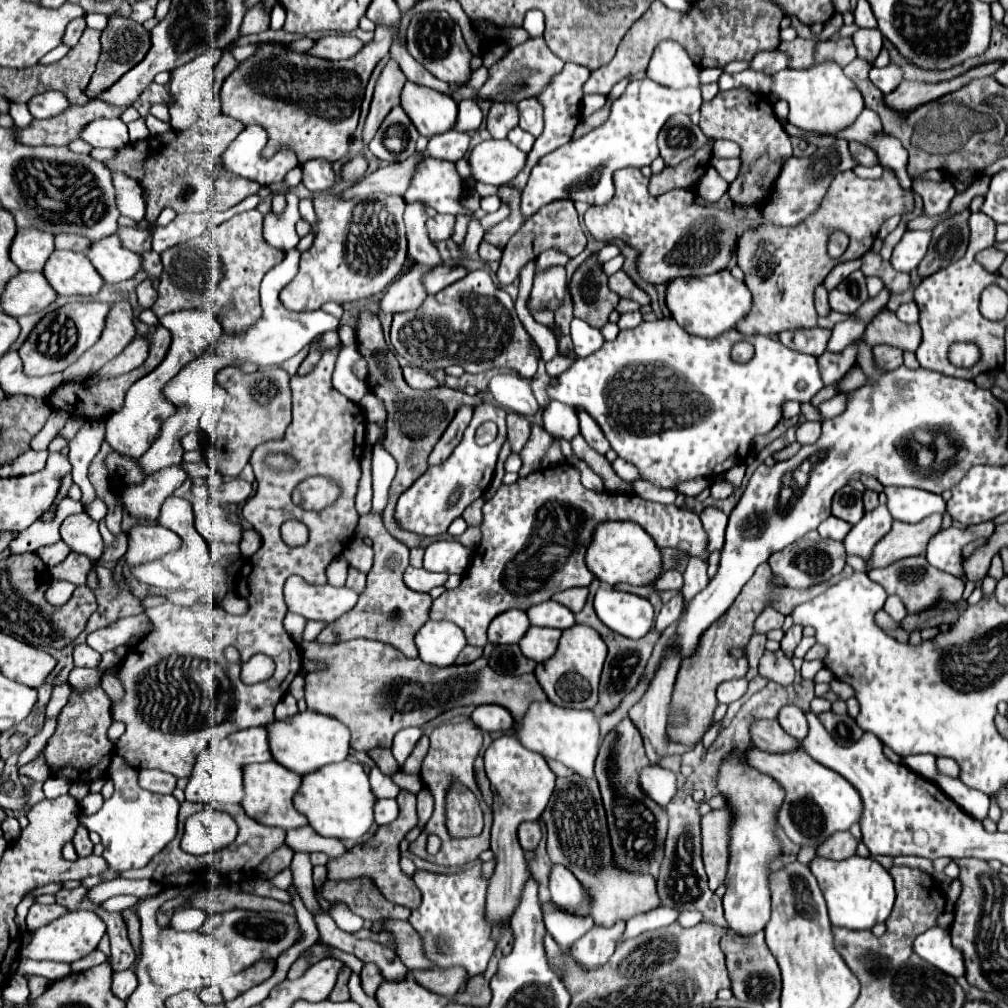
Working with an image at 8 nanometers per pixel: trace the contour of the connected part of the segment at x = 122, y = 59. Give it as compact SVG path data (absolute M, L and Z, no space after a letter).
M111 15L109 25L101 35L101 45L103 45L103 51L101 51L101 57L97 63L97 71L93 73L91 83L87 85L87 91L85 91L87 97L91 97L91 99L97 97L99 93L103 93L103 89L109 89L111 85L115 85L115 81L119 81L129 69L133 69L145 57L151 43L149 43L149 31L145 31L143 25L139 25L127 17L121 17L121 15Z

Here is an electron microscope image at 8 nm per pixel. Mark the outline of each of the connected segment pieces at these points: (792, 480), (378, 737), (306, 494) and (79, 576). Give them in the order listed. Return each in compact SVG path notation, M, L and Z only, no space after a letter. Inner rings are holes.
M859 345L857 363L871 381L865 387L849 393L847 409L841 415L823 423L821 439L813 445L803 445L795 457L791 457L787 461L779 461L773 467L759 465L755 469L753 477L749 479L749 485L747 485L743 497L739 499L733 513L729 515L727 537L725 537L725 545L721 549L719 571L709 581L709 585L687 603L687 609L681 617L681 621L677 623L679 645L681 645L683 657L695 649L701 633L719 615L723 615L725 609L729 609L729 605L735 601L735 597L743 589L743 585L751 579L757 565L765 563L775 551L785 549L787 545L801 539L805 533L817 529L819 523L831 515L831 499L841 487L845 487L849 483L849 479L865 473L865 475L877 477L883 485L919 487L919 489L931 491L931 493L943 493L945 489L951 489L973 465L983 465L983 463L999 465L999 399L997 399L997 407L995 407L995 397L991 395L991 391L977 387L973 381L947 377L943 373L935 373L935 371L927 371L927 369L911 371L907 367L899 367L889 373L879 373L873 365L871 347L867 347L867 345ZM915 431L945 435L947 441L955 447L955 455L951 459L935 459L933 469L923 471L917 463L917 457L909 449L909 443L915 439Z
M351 639L335 645L321 645L317 641L301 643L305 659L319 661L325 667L305 675L305 701L309 711L331 715L351 731L351 747L369 751L375 747L391 747L397 731L405 727L421 727L433 717L459 705L495 703L511 711L515 721L523 721L533 701L545 701L541 685L533 673L525 677L499 675L489 667L487 657L493 645L485 645L485 653L467 665L435 667L421 659L407 659L395 647L369 641Z
M327 477L305 479L293 491L293 501L303 509L323 509L331 505L339 495L339 487Z
M69 553L69 557L63 563L59 563L57 567L51 569L51 575L53 575L53 579L69 581L75 587L79 587L79 585L87 583L87 575L91 573L91 569L93 569L93 561L87 555Z

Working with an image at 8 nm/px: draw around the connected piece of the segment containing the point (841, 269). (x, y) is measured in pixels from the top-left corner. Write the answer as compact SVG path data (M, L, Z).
M853 259L853 261L845 261L845 263L835 265L835 267L831 269L831 273L825 277L825 287L827 287L827 291L833 289L833 287L837 287L837 283L841 283L851 271L861 269L861 263L863 263L863 259Z

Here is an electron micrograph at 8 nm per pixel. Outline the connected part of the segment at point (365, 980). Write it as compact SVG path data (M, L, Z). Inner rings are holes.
M363 965L361 969L361 985L363 985L363 991L369 995L369 997L375 997L379 985L383 983L383 977L379 973L379 969L375 969L375 965Z

